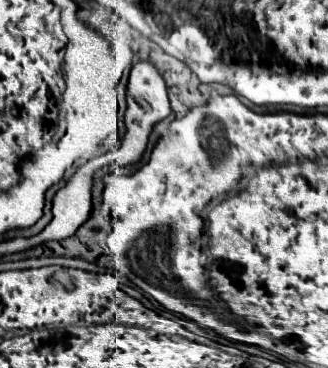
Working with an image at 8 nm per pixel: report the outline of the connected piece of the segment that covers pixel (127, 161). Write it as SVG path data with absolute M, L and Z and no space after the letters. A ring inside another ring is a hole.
M139 61L129 75L129 83L127 83L127 113L125 113L125 123L127 123L127 135L121 141L117 153L115 153L115 161L121 159L121 167L125 165L133 165L139 163L143 153L145 153L145 145L149 139L151 129L165 119L171 113L169 107L169 97L167 97L167 87L165 81L161 77L161 73L157 71L157 67L149 61ZM133 97L133 101L131 101Z

